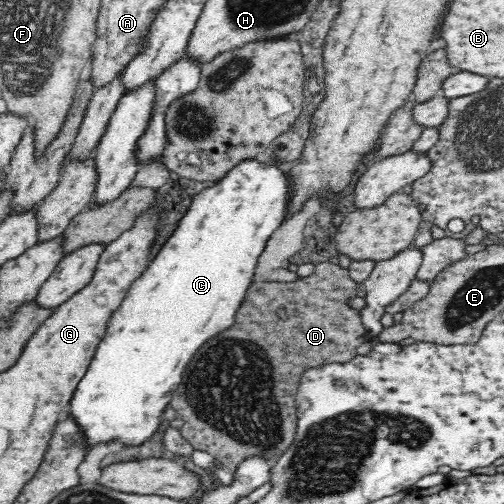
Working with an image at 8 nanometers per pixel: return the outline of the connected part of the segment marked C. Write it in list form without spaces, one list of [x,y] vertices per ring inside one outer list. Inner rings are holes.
[[[272,156],[265,162],[252,157],[240,161],[226,176],[194,194],[176,230],[111,314],[110,326],[105,330],[96,356],[75,390],[68,412],[85,430],[89,448],[110,440],[122,440],[125,446],[140,445],[156,432],[194,353],[208,339],[233,325],[234,317],[253,284],[260,255],[270,236],[288,217],[292,186],[291,172],[282,168],[282,161]]]

